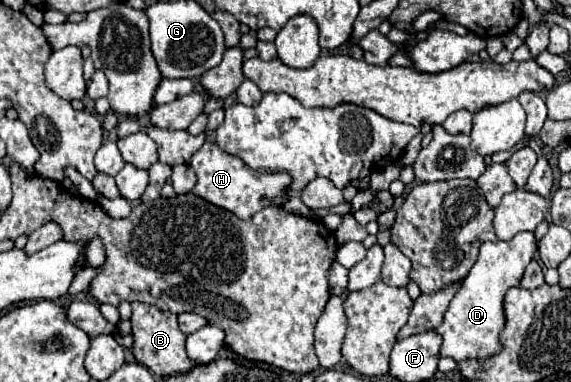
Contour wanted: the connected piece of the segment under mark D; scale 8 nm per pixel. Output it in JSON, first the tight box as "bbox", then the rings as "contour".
{"bbox":[436,232,536,360],"contour":[[[520,232],[512,240],[496,240],[496,242],[484,242],[480,246],[480,254],[472,270],[462,282],[462,288],[452,298],[444,322],[436,328],[436,332],[442,336],[442,350],[440,356],[448,356],[454,360],[466,360],[466,358],[488,358],[492,354],[498,354],[502,350],[498,342],[498,334],[504,326],[504,308],[502,300],[508,288],[518,286],[522,280],[522,274],[536,252],[536,238],[534,232]]]}

